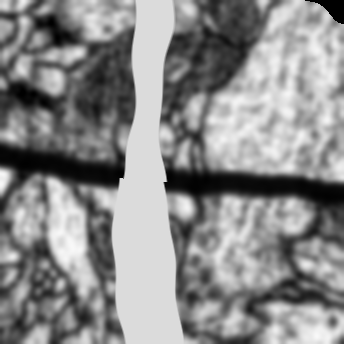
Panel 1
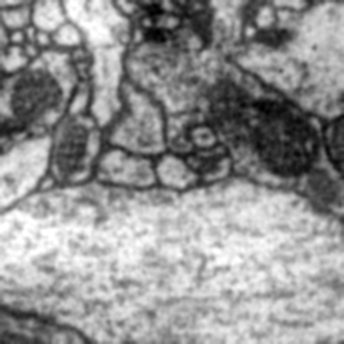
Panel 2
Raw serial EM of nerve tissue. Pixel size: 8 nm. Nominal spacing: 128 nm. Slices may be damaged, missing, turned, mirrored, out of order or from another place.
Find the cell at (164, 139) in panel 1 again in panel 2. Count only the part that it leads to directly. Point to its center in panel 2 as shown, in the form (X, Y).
(204, 137)

